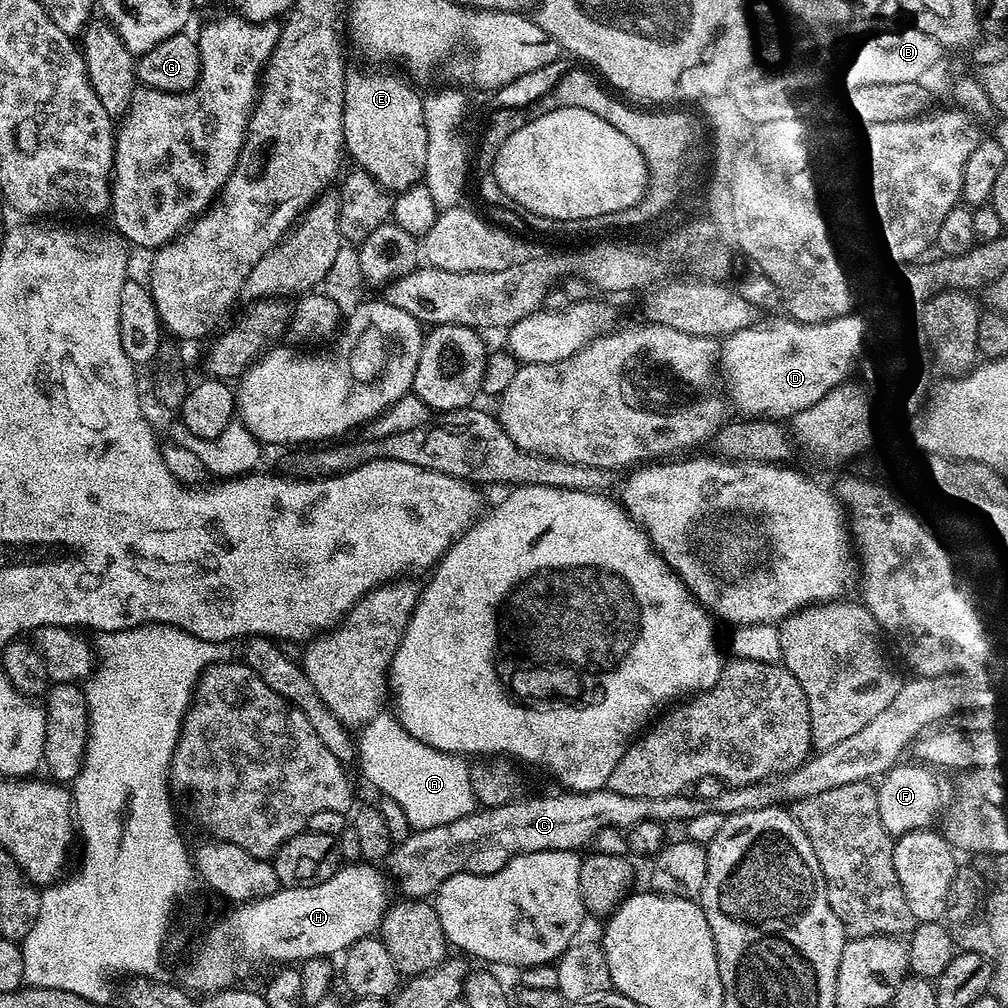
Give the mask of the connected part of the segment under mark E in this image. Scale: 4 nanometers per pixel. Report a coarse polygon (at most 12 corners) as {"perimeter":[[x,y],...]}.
{"perimeter":[[344,77],[344,152],[389,194],[423,177],[421,93]]}

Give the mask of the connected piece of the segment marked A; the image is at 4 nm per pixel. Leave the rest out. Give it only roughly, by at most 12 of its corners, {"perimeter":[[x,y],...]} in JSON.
{"perimeter":[[395,715],[359,729],[359,764],[415,831],[471,814],[469,765]]}

